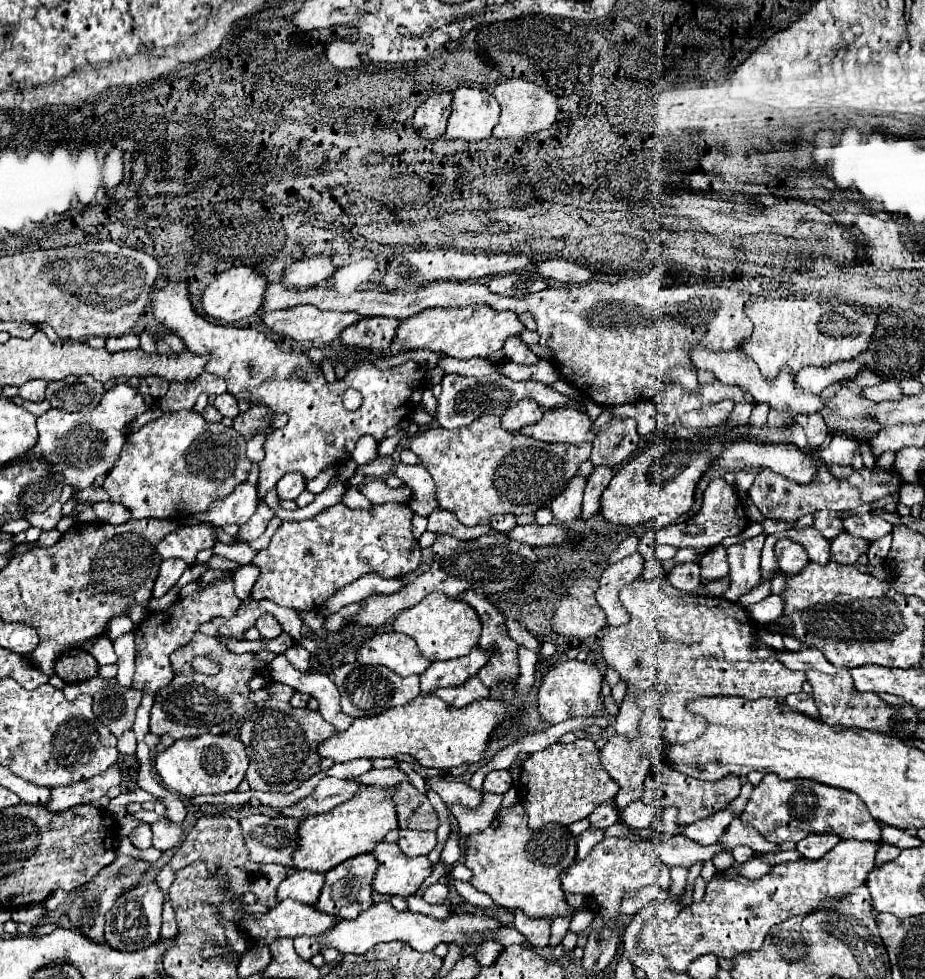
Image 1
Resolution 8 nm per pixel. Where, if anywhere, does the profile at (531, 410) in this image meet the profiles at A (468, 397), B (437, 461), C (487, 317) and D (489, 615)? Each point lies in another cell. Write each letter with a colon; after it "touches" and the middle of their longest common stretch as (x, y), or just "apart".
A: touches (523, 399)
B: touches (507, 429)
C: apart
D: apart

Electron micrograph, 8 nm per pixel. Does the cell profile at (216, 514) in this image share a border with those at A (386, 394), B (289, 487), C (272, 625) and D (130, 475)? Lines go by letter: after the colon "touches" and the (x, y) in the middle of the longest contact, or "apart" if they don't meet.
A: touches (257, 493)
B: apart
C: apart
D: touches (216, 501)

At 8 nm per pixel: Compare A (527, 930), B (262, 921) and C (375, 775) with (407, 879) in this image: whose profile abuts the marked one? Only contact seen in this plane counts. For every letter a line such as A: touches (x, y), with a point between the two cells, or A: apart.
A: apart
B: apart
C: apart

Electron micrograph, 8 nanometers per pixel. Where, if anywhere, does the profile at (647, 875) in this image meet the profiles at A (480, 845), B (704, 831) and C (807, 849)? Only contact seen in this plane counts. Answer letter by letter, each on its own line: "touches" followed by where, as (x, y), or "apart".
A: touches (560, 876)
B: apart
C: apart

